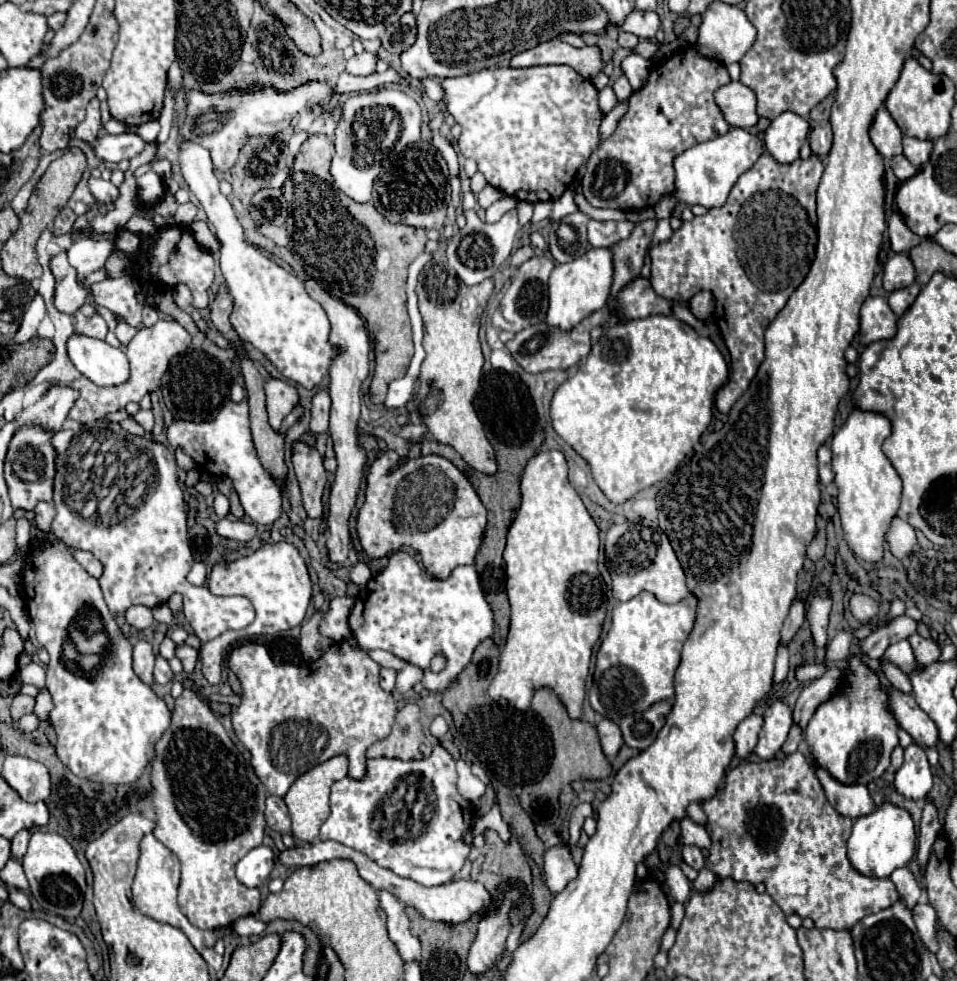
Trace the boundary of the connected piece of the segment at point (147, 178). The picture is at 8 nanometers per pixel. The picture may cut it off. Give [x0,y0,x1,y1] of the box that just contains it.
[137,171,163,207]

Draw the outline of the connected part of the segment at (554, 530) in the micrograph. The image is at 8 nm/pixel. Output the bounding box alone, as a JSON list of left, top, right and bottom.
[489,449,607,719]

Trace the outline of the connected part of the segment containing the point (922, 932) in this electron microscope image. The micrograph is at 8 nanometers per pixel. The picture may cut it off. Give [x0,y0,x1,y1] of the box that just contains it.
[913,903,939,953]

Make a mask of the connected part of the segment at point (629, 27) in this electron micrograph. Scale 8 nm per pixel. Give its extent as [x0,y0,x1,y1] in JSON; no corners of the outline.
[617,11,659,39]

